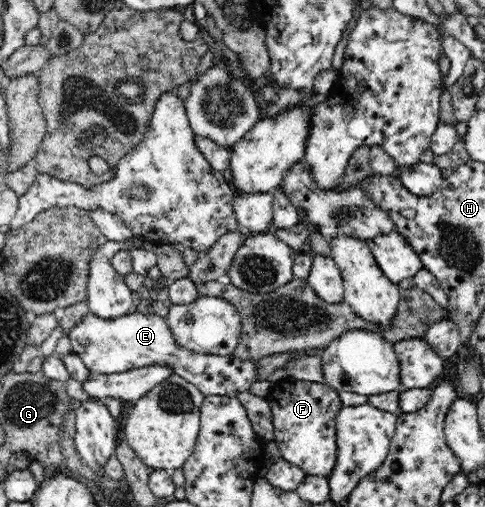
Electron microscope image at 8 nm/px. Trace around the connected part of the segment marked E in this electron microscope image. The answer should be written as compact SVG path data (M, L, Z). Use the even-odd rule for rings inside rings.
M134 309L125 316L103 319L89 311L67 335L72 346L71 354L79 356L89 371L101 375L125 372L152 364L165 365L173 369L173 374L194 384L204 395L228 397L249 391L249 386L259 381L257 360L239 360L232 354L219 356L185 350L173 338L166 318L155 313L143 314Z

